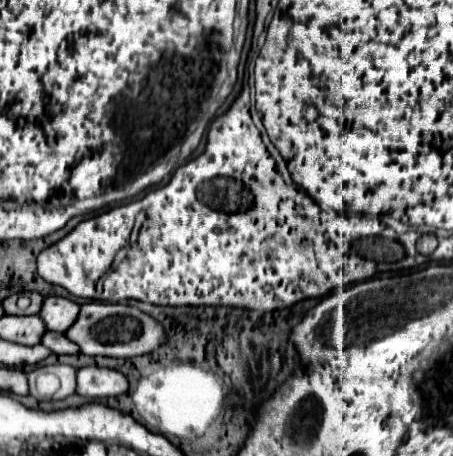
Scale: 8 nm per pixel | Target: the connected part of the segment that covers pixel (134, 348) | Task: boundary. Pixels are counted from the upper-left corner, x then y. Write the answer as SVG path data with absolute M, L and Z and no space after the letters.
M84 303L80 309L80 317L76 325L68 329L66 337L80 345L84 355L104 355L104 357L138 357L148 355L166 343L164 327L144 311L130 305L114 305L114 303Z

